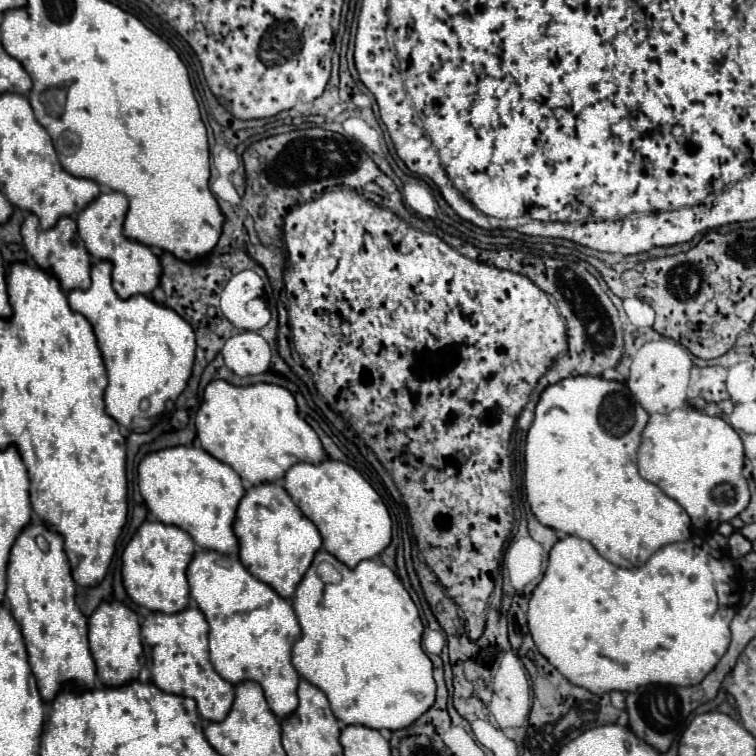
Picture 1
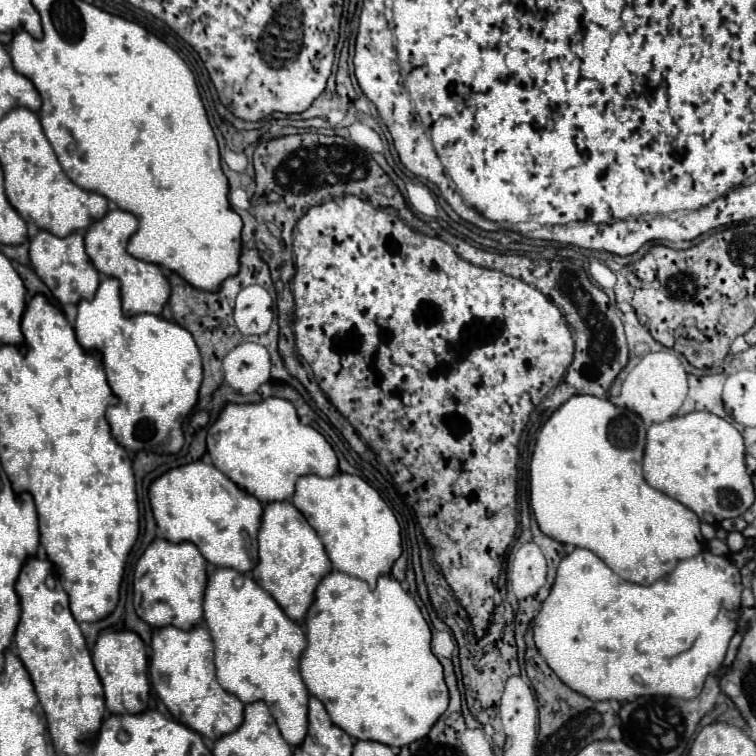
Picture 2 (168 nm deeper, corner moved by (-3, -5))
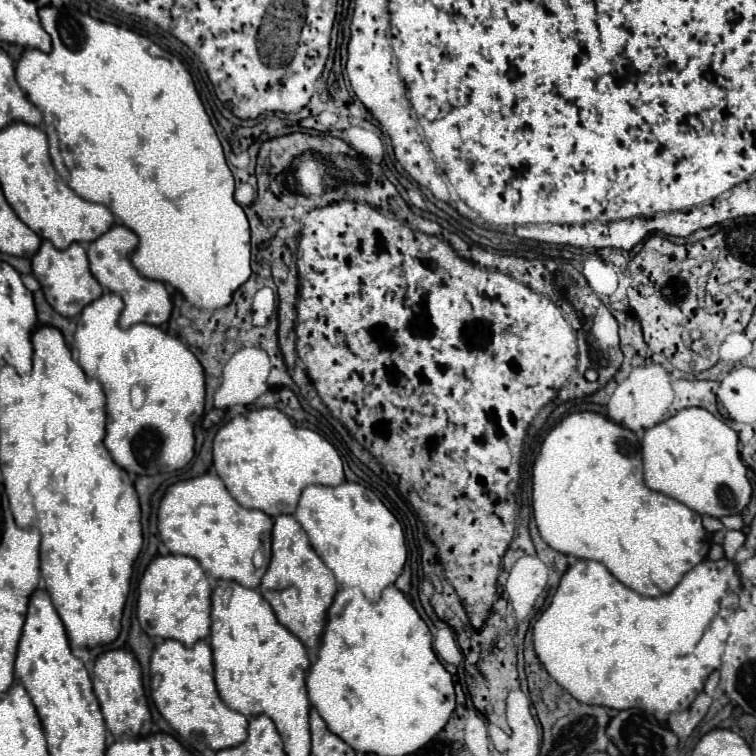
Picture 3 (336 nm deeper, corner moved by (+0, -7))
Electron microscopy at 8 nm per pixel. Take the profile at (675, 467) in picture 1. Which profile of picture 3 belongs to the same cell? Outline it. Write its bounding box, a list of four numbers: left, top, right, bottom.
[641,408,752,518]

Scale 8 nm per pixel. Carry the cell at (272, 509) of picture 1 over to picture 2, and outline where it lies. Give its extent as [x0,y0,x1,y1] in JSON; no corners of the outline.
[251,502,331,622]

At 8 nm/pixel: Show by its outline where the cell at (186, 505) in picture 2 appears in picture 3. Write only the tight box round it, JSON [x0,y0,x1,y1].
[158,474,272,588]

